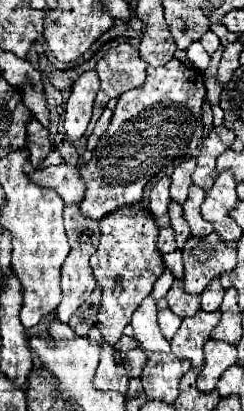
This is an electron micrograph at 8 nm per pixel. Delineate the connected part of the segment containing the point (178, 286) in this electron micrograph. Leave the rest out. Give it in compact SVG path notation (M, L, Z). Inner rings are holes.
M175 279L175 283L171 285L171 289L169 289L169 293L167 293L165 299L169 303L169 309L175 315L179 315L181 319L193 317L201 309L201 297L199 295L185 293L183 281L179 281L179 279Z

